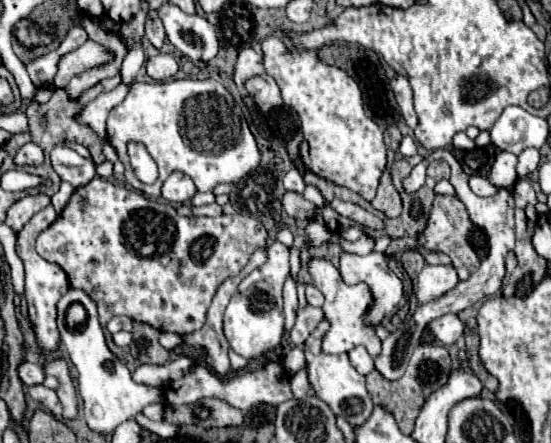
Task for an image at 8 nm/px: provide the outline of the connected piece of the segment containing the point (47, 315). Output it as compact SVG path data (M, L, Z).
M46 206L42 212L38 212L18 234L18 242L16 242L16 252L24 262L24 270L26 270L26 286L24 286L24 298L28 304L28 318L32 322L34 328L34 336L36 336L36 344L40 354L48 354L48 352L56 352L60 346L60 336L58 336L58 328L56 328L56 304L58 300L68 292L70 284L68 278L64 274L64 270L58 264L52 264L48 260L44 260L42 256L38 256L34 242L36 236L46 230L54 220L58 218L58 214L54 212L52 206Z

